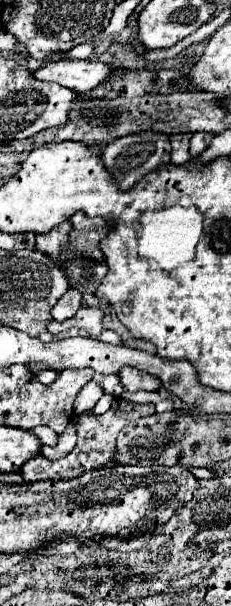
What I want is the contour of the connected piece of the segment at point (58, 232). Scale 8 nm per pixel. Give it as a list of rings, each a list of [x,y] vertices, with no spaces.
[[[66,221],[66,223],[62,223],[62,225],[56,225],[50,233],[46,233],[46,237],[36,237],[36,247],[38,247],[38,251],[58,257],[60,251],[62,251],[62,249],[66,247],[66,243],[68,243],[68,233],[70,233],[70,223]]]

